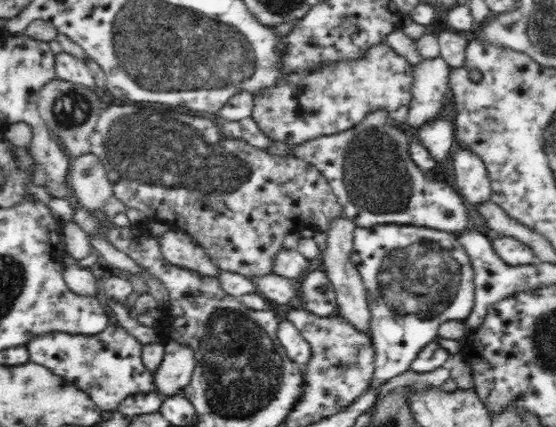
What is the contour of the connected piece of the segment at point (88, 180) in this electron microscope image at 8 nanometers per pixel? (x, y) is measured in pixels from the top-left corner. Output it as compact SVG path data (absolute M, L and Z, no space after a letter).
M92 152L70 159L65 181L72 190L73 203L92 213L103 213L105 203L113 195L102 161Z

